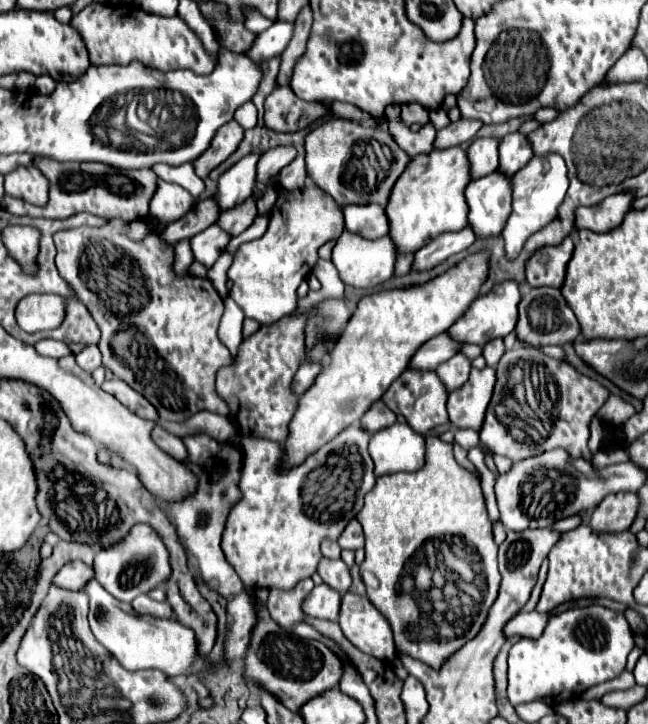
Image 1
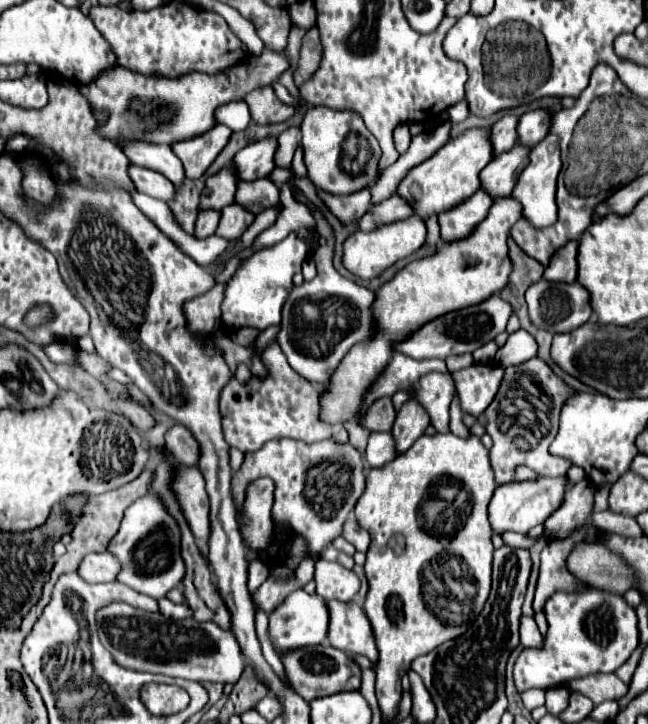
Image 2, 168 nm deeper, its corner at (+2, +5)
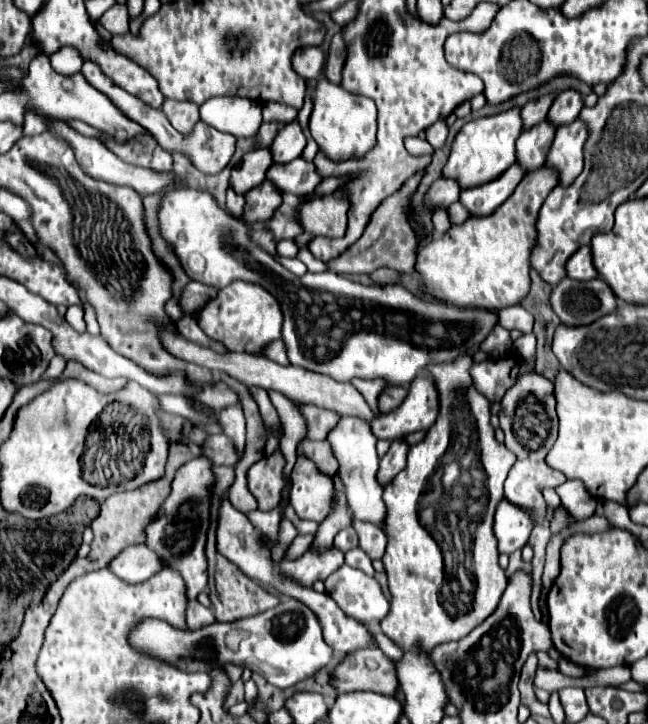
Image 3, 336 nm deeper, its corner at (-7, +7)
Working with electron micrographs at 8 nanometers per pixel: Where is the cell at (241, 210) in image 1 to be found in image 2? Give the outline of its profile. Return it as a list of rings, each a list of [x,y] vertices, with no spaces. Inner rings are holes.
[[[260,178],[254,182],[238,182],[234,202],[246,206],[254,214],[260,214],[262,210],[272,208],[278,202],[278,188],[268,178]]]

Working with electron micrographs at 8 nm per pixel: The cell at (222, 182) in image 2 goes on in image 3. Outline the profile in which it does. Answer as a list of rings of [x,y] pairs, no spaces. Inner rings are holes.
[[[259,148],[241,158],[241,162],[231,172],[231,186],[239,194],[247,194],[251,188],[265,180],[267,168],[271,168],[273,158],[269,148]]]

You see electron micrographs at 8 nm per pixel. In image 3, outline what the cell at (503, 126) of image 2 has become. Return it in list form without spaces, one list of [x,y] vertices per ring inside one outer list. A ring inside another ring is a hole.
[[[545,94],[541,98],[535,98],[523,106],[523,128],[531,128],[547,118],[547,112],[555,100],[555,94]]]

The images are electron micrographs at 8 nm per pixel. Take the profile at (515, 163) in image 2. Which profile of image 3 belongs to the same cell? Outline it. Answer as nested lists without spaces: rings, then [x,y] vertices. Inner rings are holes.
[[[545,120],[543,124],[521,132],[517,140],[517,162],[525,170],[537,170],[545,164],[551,140],[555,138],[555,130],[557,128],[549,120]]]

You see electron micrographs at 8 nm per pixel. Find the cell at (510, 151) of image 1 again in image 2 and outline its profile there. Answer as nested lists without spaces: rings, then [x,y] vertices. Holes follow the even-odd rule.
[[[534,110],[528,114],[522,114],[518,120],[518,144],[528,144],[528,148],[534,148],[548,132],[550,126],[550,114],[546,110]]]

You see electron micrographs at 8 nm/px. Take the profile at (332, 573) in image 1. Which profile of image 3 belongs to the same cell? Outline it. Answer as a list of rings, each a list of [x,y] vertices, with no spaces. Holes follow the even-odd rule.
[[[347,564],[325,580],[325,590],[349,618],[361,624],[381,622],[391,610],[379,582]]]

